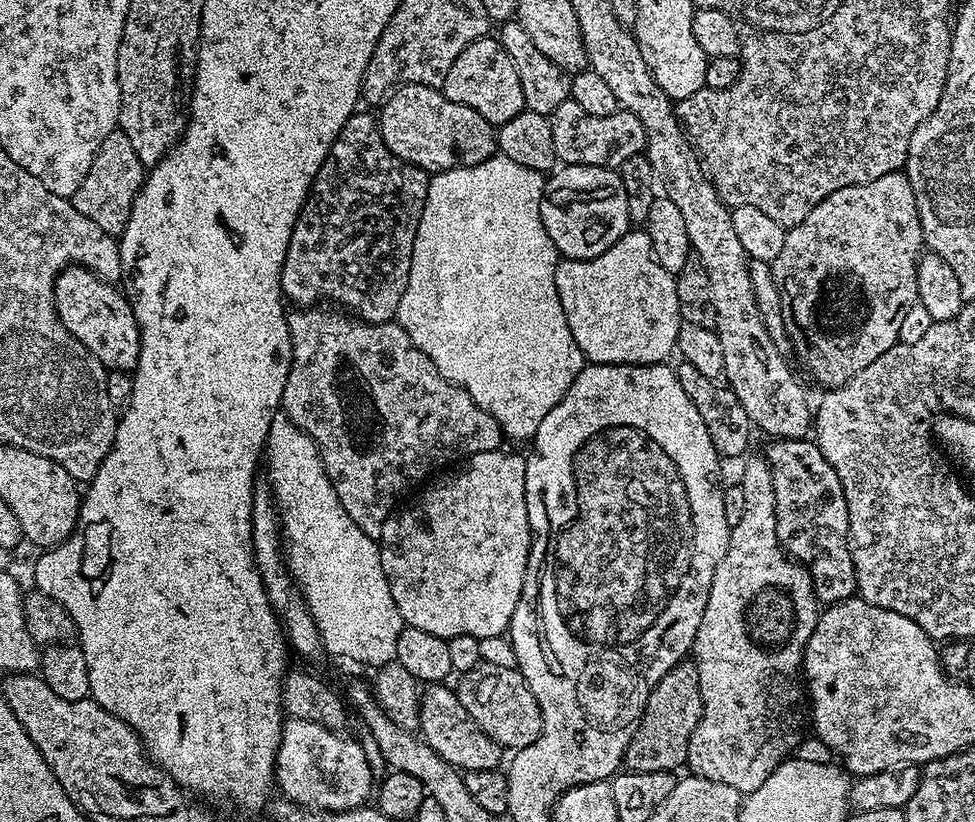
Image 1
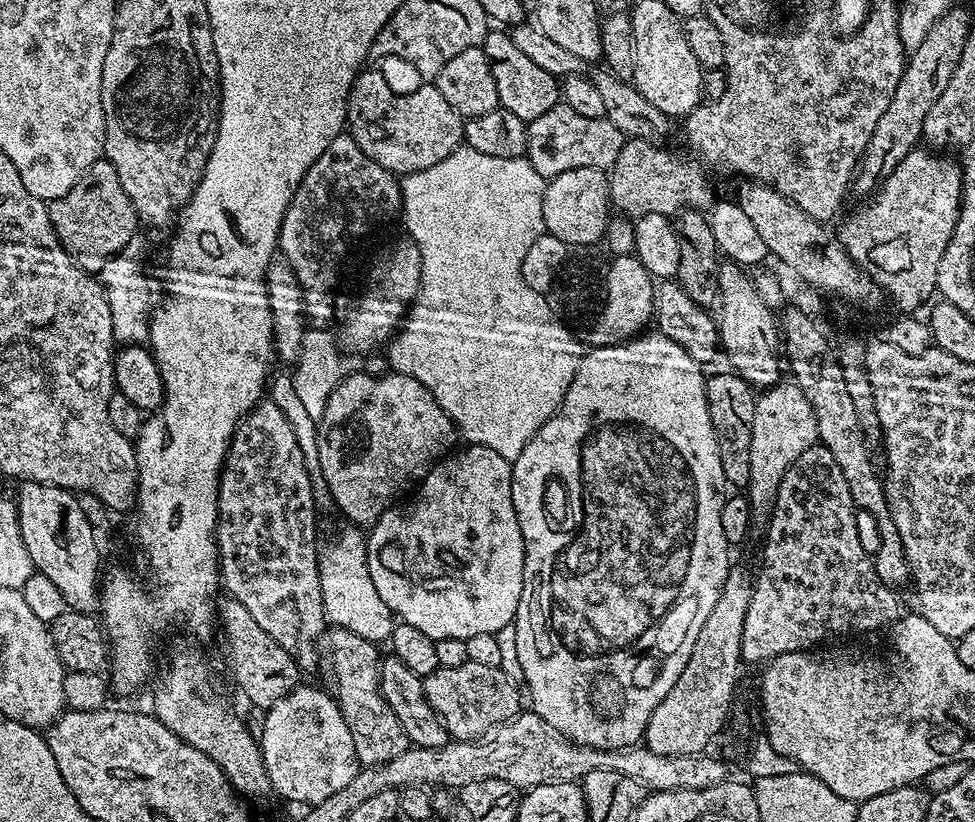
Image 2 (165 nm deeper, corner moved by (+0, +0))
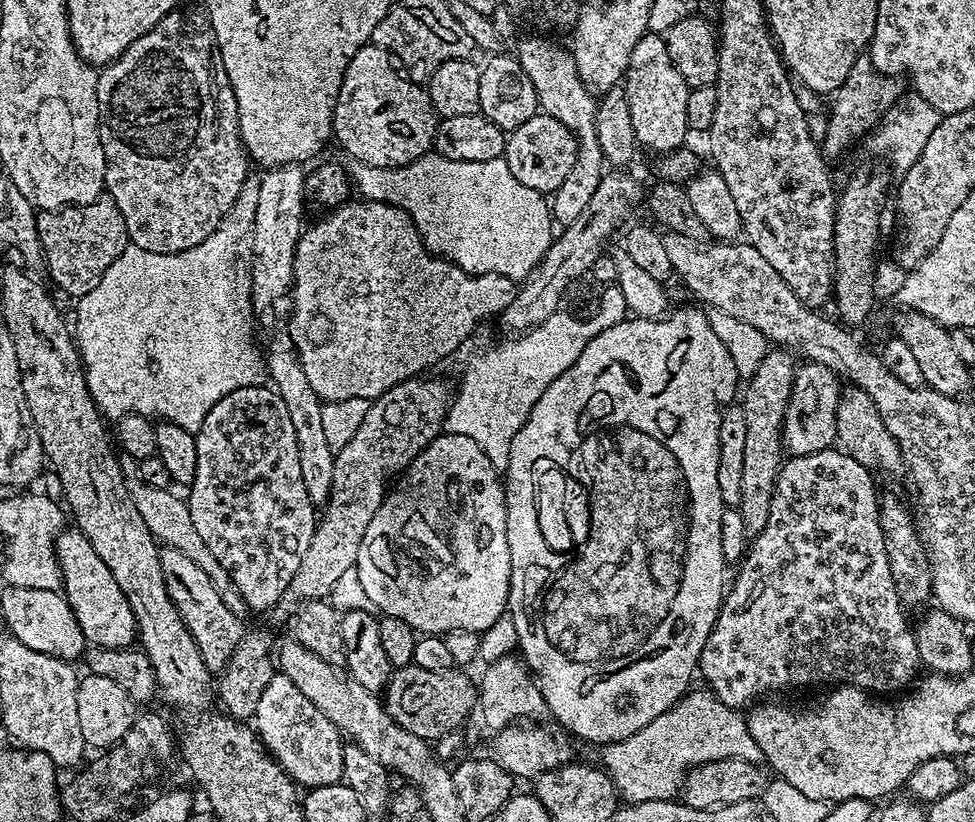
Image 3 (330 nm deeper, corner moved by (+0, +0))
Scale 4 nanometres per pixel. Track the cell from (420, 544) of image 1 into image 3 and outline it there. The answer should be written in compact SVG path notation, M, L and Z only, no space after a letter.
M450 431L431 440L412 459L406 472L405 480L385 495L378 514L366 526L362 550L358 550L355 569L366 598L370 598L373 609L385 616L402 618L402 622L420 634L443 634L450 630L487 633L487 628L494 627L503 612L505 615L508 590L512 587L501 473L474 438Z

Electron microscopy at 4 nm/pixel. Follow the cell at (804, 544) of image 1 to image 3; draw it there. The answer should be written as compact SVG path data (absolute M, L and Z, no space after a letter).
M835 447L826 448L823 452L815 452L809 456L792 456L785 459L776 479L774 502L770 502L770 519L766 521L766 530L762 530L762 534L758 534L751 541L739 565L741 568L736 576L736 585L733 588L731 585L727 589L720 606L720 614L716 617L716 625L712 627L712 633L708 636L706 646L700 655L699 675L701 677L704 675L708 679L707 687L714 693L716 699L722 701L728 708L747 709L761 698L771 697L768 695L778 691L779 688L808 688L811 684L828 684L827 686L863 688L865 692L873 694L896 694L907 689L917 679L916 668L921 667L921 662L916 634L910 627L910 620L908 624L907 618L904 617L906 609L900 603L894 578L890 574L890 558L886 558L886 542L882 538L880 525L880 496L872 480L875 480L873 473L869 472L866 466L862 466L862 462L850 458L847 452L837 450Z

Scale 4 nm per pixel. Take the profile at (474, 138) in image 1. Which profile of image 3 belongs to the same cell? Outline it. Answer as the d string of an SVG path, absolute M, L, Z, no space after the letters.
M371 42L360 48L354 58L350 58L350 66L346 66L346 74L342 78L342 86L334 106L332 130L335 143L340 143L349 152L352 160L361 160L363 164L370 166L401 168L433 151L438 117L427 91L401 75L394 64L392 69L391 63L393 61L388 53Z

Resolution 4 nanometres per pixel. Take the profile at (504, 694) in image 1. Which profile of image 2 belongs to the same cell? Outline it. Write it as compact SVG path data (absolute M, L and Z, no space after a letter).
M467 660L462 666L437 668L423 677L424 693L429 706L436 711L452 740L478 740L502 724L520 715L522 692L504 673L503 667L482 666L482 662Z

